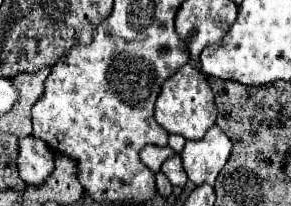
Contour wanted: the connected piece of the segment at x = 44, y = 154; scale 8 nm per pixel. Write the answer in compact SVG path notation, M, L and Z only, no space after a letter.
M33 136L19 140L19 176L29 186L41 186L53 172L55 154L41 144L41 140L33 140Z

